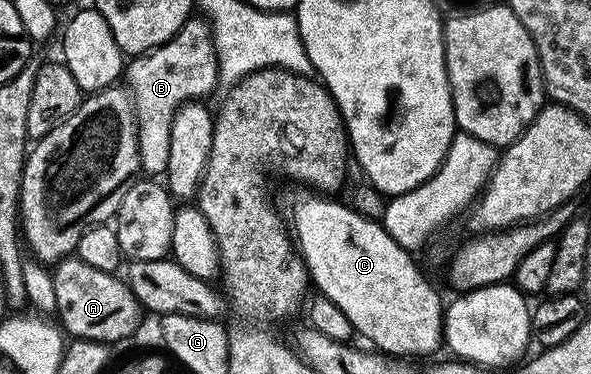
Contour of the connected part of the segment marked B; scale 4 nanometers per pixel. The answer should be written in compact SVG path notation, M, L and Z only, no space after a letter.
M203 16L188 18L168 42L147 54L132 57L125 66L125 82L135 99L135 114L139 118L139 161L142 169L148 170L151 176L166 175L170 128L175 114L187 102L207 100L218 87L218 60L207 19Z

